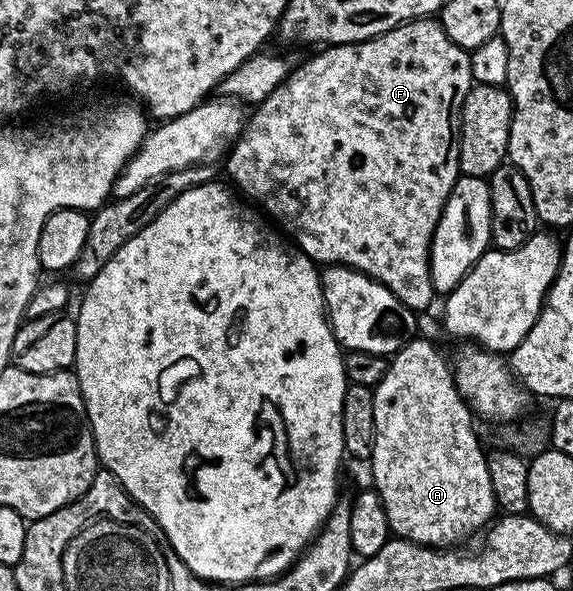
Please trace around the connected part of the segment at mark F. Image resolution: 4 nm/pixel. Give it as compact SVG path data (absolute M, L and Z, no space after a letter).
M421 19L408 21L405 25L399 25L382 35L372 37L369 41L359 41L353 45L329 45L313 53L316 54L309 61L304 61L301 65L299 62L289 73L288 78L265 101L255 106L256 114L253 117L251 114L239 137L232 142L226 153L228 173L233 181L231 184L245 198L253 197L257 201L255 202L257 206L264 205L263 212L295 242L313 263L319 263L324 267L345 265L351 269L357 269L359 273L365 273L367 277L372 277L378 283L385 285L406 308L413 311L427 310L429 308L427 305L431 303L432 297L434 298L428 262L432 236L438 227L438 219L442 215L446 199L456 180L462 176L460 172L460 116L466 95L474 84L469 50L455 45L450 35L446 35L439 20Z

